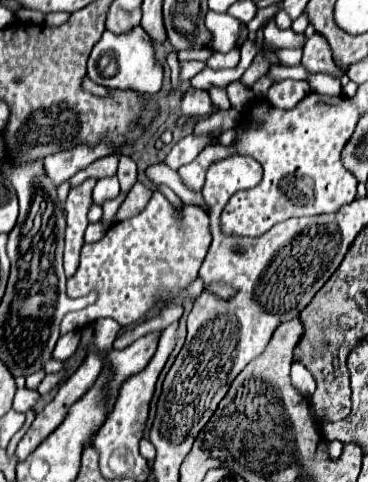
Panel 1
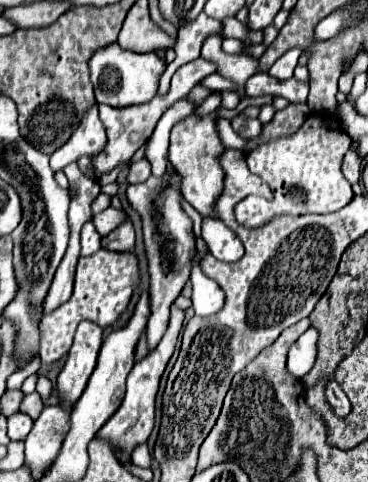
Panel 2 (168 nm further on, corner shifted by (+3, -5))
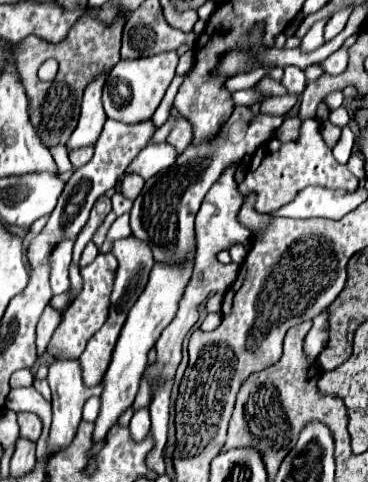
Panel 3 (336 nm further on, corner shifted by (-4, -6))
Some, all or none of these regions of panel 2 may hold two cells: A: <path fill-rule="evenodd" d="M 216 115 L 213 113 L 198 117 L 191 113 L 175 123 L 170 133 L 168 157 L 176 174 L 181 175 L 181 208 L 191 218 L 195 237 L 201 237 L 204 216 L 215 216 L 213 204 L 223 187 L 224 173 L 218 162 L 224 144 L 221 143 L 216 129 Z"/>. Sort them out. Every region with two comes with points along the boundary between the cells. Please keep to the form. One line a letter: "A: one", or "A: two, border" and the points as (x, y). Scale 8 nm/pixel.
A: two, border (181, 193), (185, 200), (202, 217)

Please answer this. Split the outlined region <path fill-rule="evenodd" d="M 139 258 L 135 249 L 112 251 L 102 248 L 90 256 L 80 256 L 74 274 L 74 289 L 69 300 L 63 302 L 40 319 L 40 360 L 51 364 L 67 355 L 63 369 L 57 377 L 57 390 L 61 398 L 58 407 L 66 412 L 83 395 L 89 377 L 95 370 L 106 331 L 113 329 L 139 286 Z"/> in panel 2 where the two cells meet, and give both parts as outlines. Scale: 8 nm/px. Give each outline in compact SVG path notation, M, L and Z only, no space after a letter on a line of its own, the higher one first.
M102 248L90 256L80 256L74 274L74 289L69 300L63 302L40 319L40 360L42 364L51 364L64 355L68 355L74 340L77 325L90 321L106 331L113 329L127 304L139 286L139 258L135 249L131 251L112 251Z
M90 321L77 325L71 349L63 369L57 377L57 390L61 398L58 407L66 412L83 395L89 377L95 370L106 330Z

